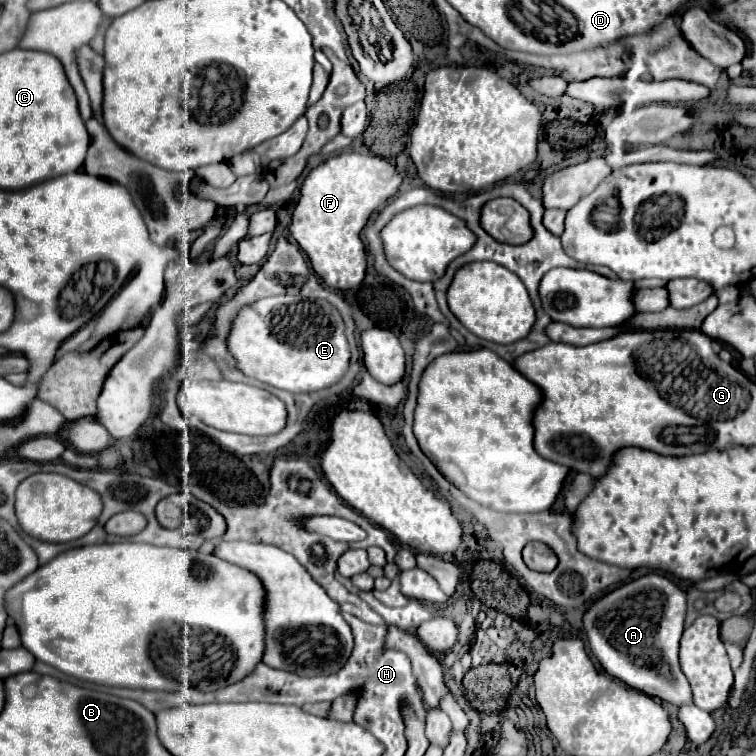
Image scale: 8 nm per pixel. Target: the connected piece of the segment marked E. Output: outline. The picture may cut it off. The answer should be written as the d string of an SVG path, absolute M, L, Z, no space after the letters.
M277 294L237 310L227 336L227 350L249 378L289 392L315 392L341 380L349 368L351 352L343 330L343 320L329 302Z

